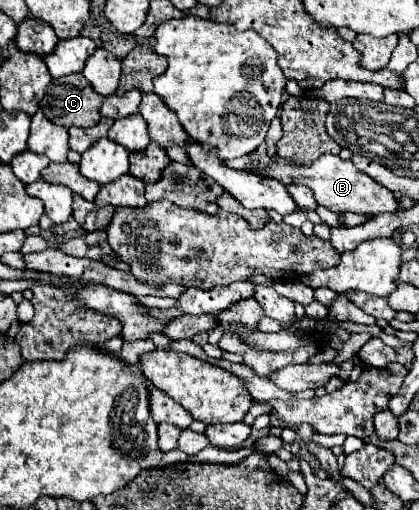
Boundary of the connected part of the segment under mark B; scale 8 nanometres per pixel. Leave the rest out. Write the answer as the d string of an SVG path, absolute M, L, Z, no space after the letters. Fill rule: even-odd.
M261 144L255 152L251 152L251 158L257 160L257 166L251 170L261 174L261 176L273 176L283 184L295 182L295 184L305 184L315 192L317 204L329 208L331 212L355 212L355 214L383 214L383 212L397 212L399 210L399 200L393 196L391 190L385 186L379 186L373 178L367 174L355 170L355 164L351 160L341 160L339 156L333 154L323 154L319 160L311 164L293 164L289 160L283 160L277 156L277 160L271 160L267 156L267 146Z

